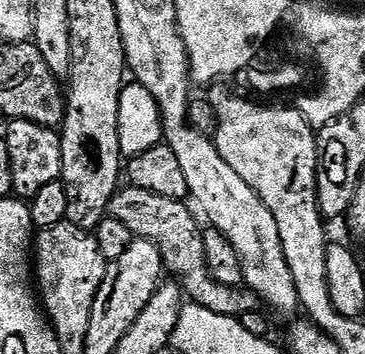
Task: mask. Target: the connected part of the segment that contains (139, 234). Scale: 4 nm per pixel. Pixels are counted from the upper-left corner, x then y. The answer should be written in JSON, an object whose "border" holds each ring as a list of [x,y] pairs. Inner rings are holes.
{"border":[[[129,185],[117,189],[111,198],[108,213],[129,227],[133,237],[152,241],[158,246],[167,273],[175,275],[173,277],[180,285],[183,295],[191,303],[206,310],[214,310],[214,314],[226,314],[237,318],[257,311],[258,297],[251,288],[222,286],[222,282],[214,282],[206,266],[201,221],[192,217],[188,206],[183,201],[162,198],[160,194],[151,194],[148,190],[138,190],[137,187]]]}

